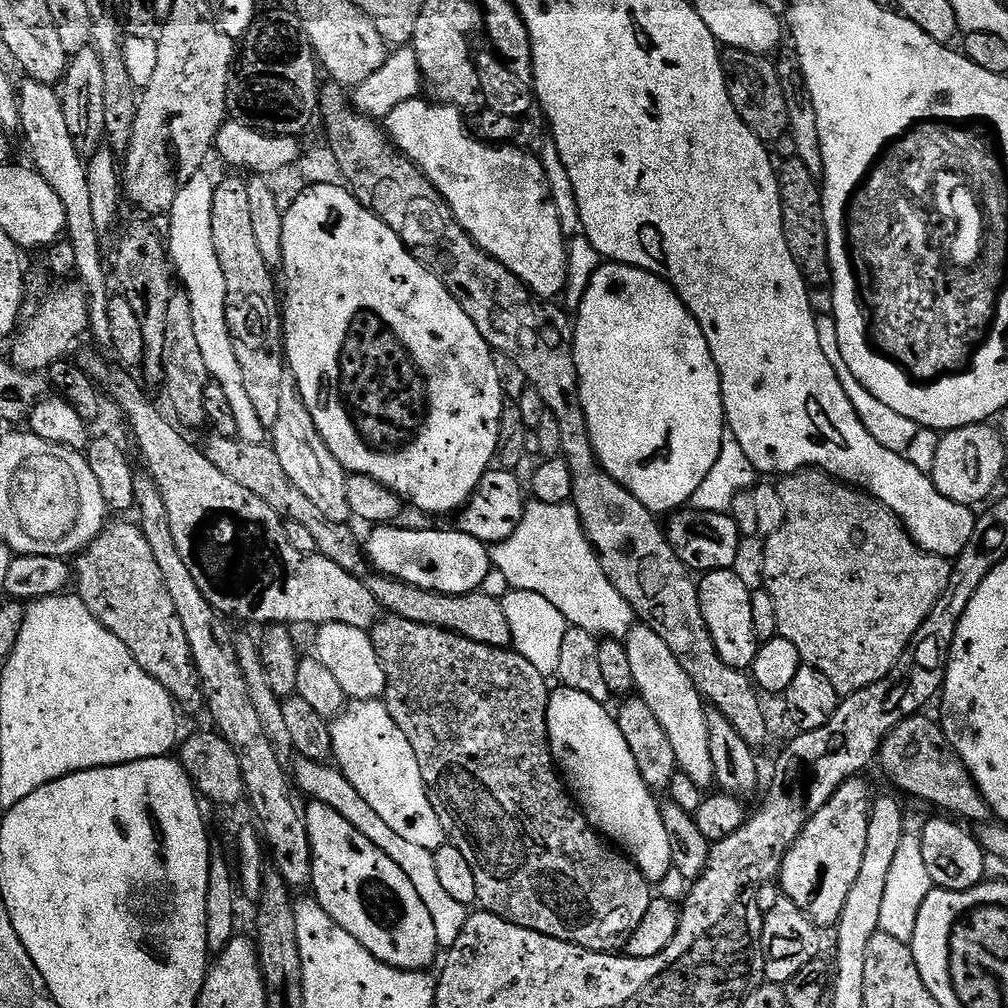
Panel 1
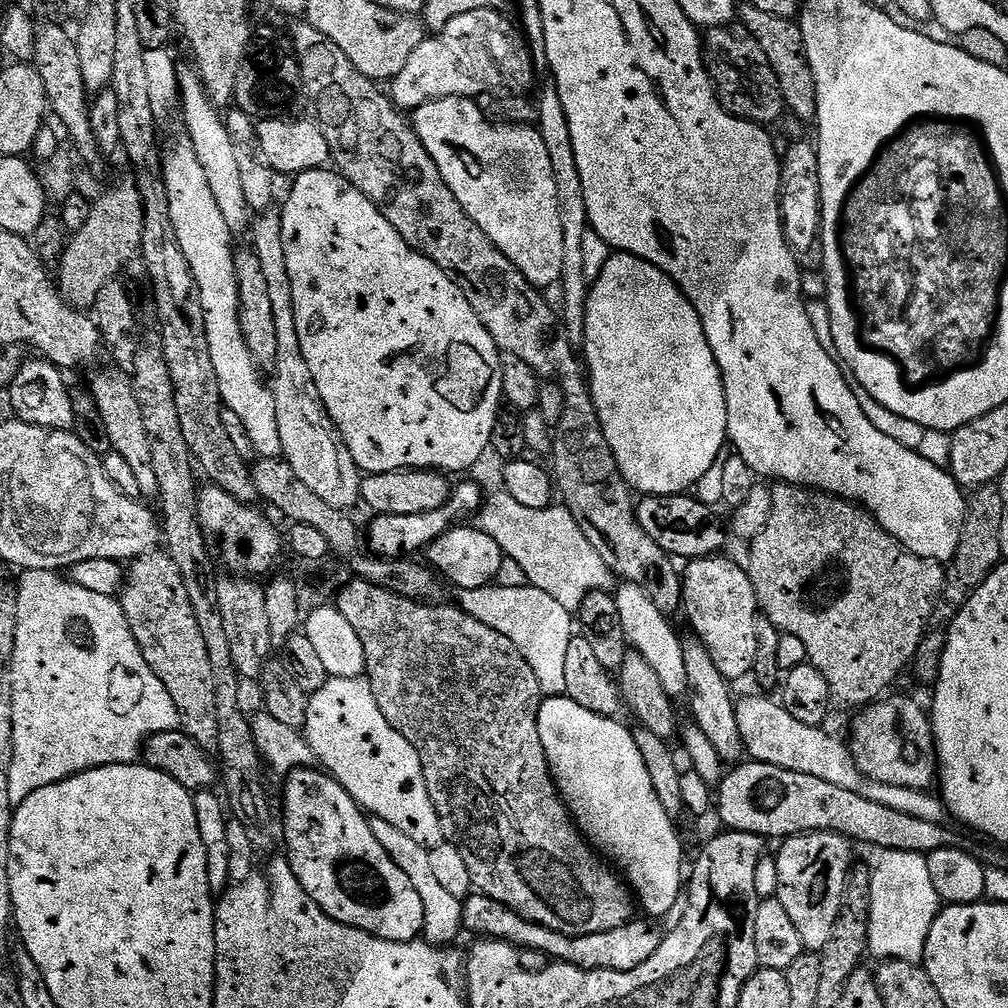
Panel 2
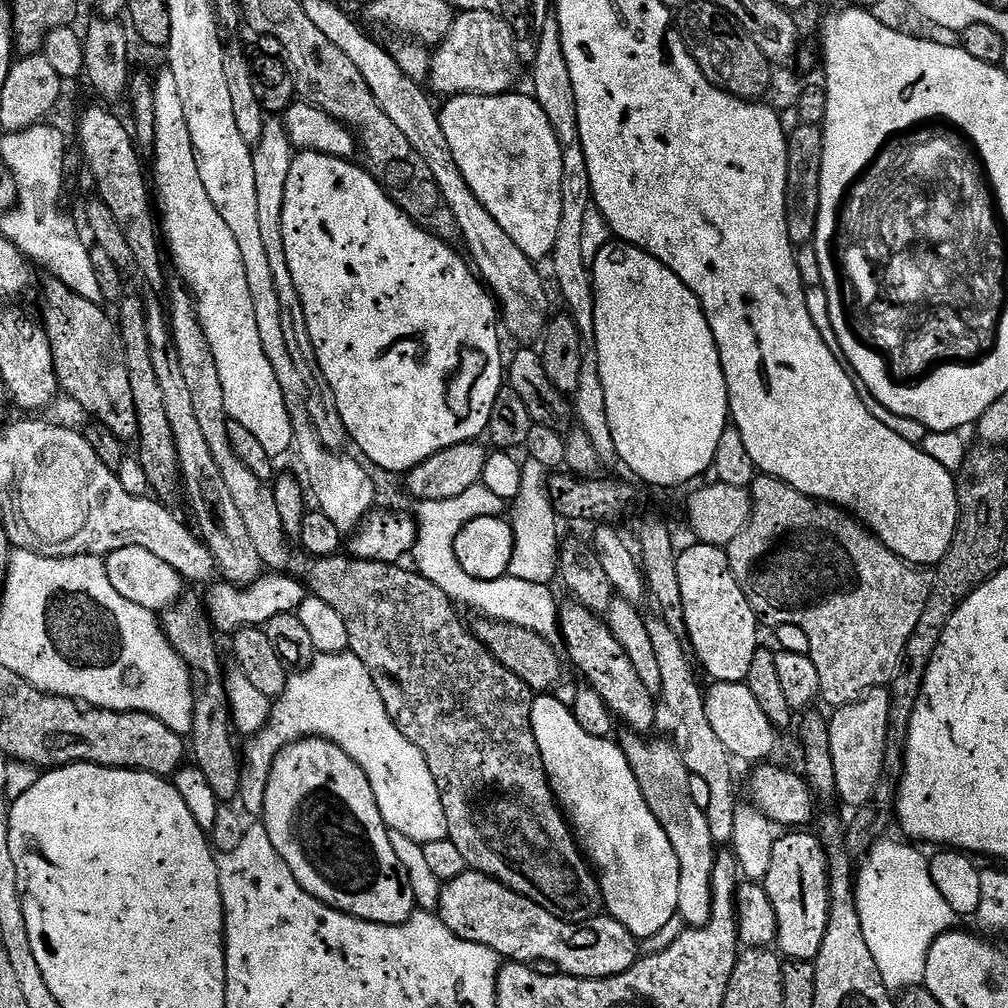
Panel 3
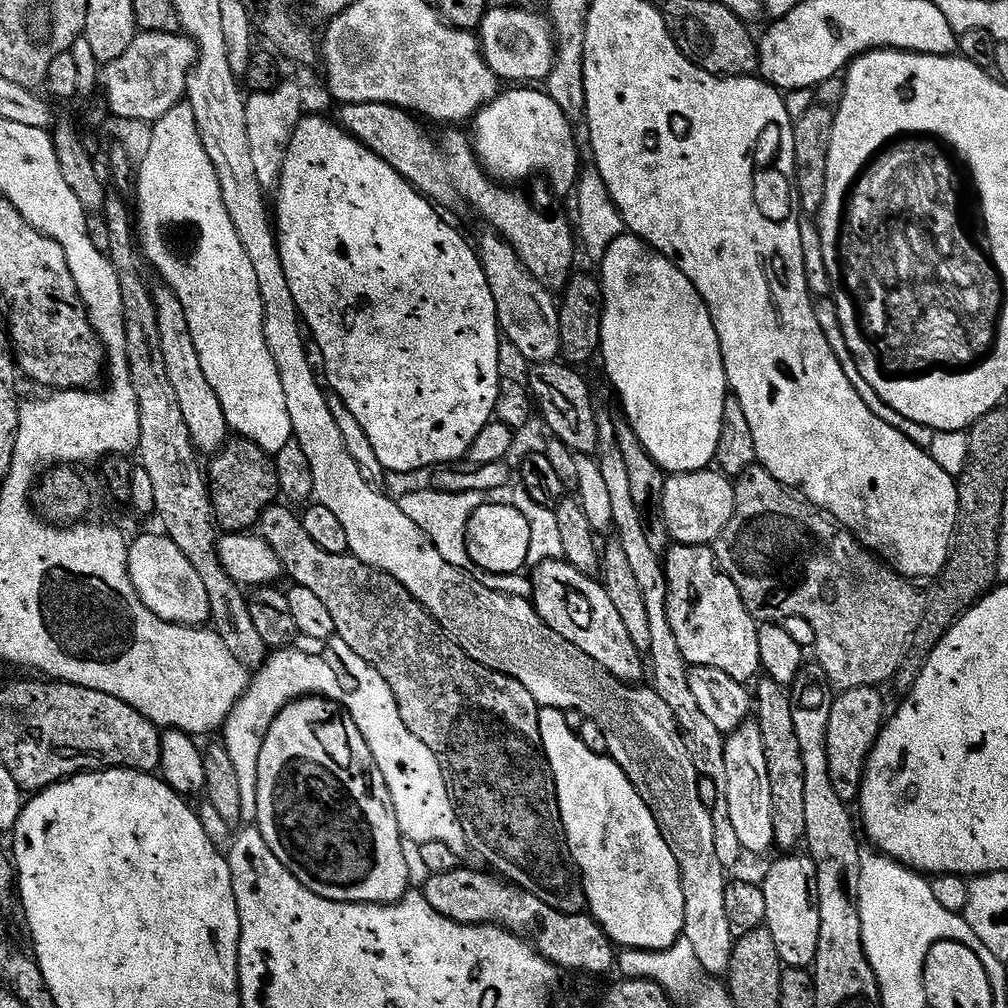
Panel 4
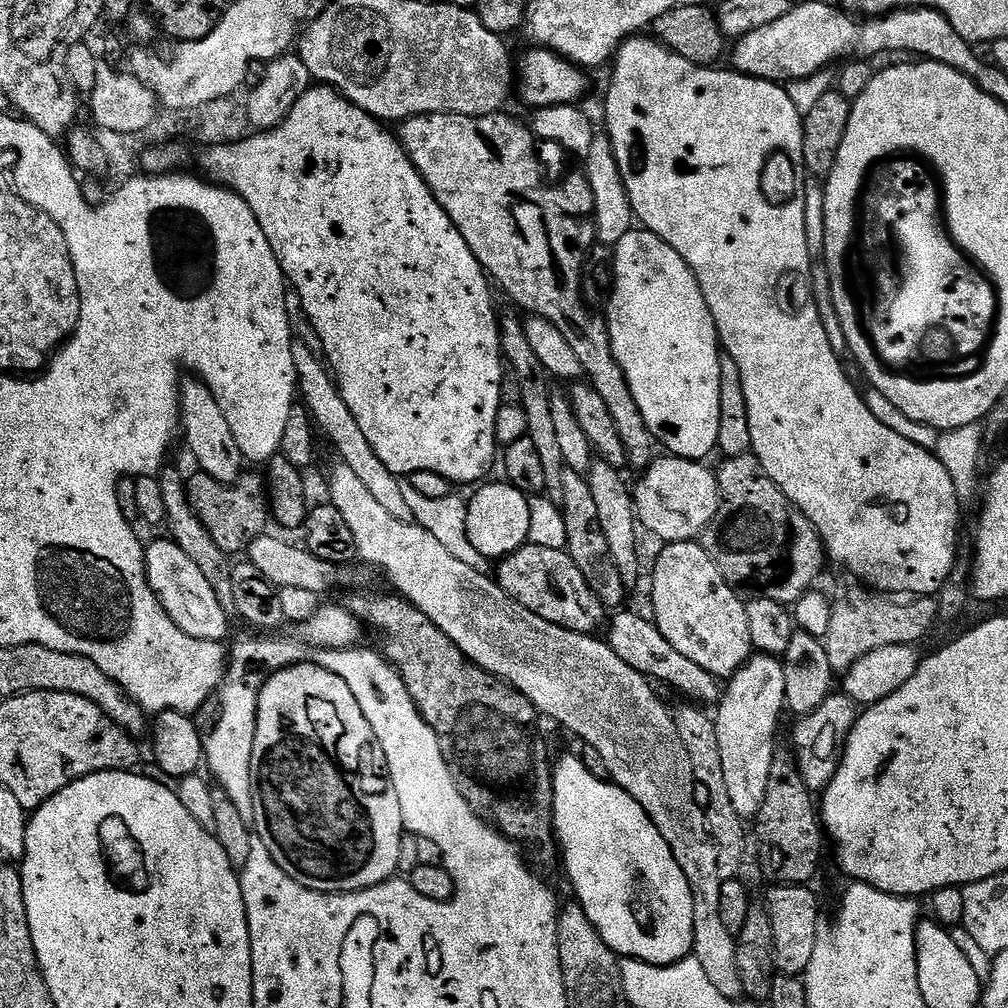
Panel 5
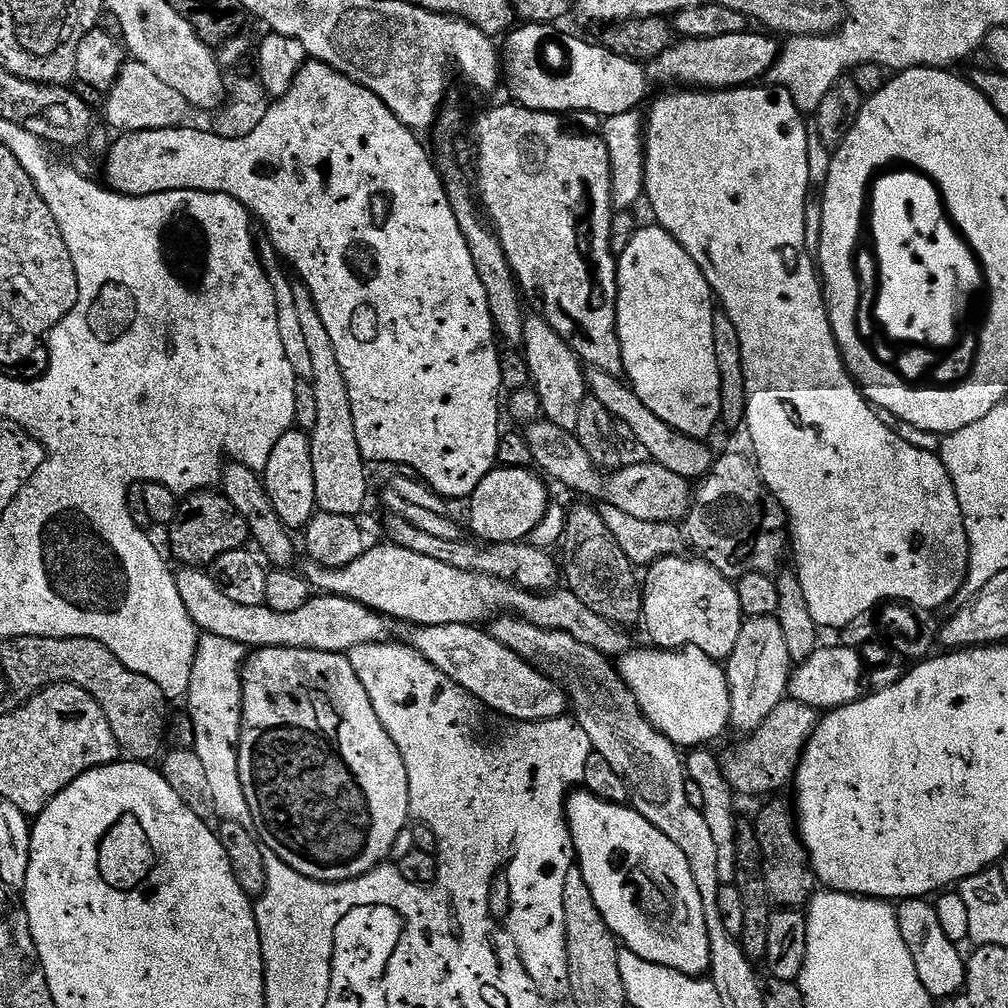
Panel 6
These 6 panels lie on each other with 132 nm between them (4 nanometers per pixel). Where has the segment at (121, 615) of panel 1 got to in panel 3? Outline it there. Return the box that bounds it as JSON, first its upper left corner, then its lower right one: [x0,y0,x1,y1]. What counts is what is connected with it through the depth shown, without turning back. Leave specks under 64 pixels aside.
[162,594,242,802]

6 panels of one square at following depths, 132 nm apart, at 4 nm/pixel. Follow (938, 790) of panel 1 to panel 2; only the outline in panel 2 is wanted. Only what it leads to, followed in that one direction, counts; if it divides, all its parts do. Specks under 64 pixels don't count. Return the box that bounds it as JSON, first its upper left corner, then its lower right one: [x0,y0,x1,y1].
[850,696,938,789]

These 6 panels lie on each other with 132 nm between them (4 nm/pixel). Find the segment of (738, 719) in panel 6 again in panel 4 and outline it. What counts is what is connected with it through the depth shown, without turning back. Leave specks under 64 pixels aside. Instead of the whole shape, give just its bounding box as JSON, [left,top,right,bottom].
[726,723,774,853]

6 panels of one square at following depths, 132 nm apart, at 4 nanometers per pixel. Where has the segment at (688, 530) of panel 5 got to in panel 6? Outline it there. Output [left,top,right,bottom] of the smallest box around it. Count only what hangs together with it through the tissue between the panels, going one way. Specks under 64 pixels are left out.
[522,418,693,523]

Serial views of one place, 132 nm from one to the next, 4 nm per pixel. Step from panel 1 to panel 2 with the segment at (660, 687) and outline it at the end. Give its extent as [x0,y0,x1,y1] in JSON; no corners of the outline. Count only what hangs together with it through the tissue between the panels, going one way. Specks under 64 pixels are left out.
[614,583,688,698]

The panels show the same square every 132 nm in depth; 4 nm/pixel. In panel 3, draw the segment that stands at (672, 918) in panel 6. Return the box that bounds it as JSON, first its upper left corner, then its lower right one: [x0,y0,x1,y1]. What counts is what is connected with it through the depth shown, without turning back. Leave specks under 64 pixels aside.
[532,694,678,942]

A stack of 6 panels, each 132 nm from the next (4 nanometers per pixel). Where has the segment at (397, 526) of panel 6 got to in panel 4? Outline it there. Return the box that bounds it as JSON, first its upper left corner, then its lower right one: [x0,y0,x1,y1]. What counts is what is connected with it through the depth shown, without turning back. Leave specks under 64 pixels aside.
[530,559,646,685]

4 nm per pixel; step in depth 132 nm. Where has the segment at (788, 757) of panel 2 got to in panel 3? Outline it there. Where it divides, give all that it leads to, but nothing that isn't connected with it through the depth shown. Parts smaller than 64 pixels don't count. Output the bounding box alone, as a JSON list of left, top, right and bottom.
[704,683,778,762]

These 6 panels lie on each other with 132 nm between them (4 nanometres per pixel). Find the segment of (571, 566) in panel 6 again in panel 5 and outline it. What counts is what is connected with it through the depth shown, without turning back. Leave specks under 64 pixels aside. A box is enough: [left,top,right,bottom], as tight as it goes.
[562,468,626,610]

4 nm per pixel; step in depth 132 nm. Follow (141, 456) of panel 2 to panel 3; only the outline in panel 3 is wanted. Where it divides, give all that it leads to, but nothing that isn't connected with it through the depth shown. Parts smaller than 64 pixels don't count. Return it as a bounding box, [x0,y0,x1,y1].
[42,279,139,441]

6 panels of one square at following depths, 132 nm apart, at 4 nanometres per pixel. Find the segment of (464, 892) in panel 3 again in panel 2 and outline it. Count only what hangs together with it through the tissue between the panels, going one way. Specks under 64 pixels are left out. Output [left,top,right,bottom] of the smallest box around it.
[463,894,662,972]

